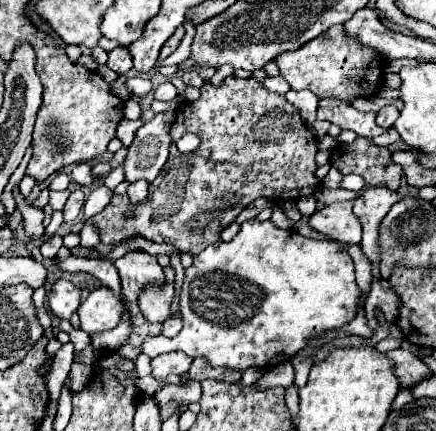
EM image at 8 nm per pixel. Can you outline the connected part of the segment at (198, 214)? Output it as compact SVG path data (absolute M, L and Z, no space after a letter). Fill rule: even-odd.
M228 76L222 86L204 84L200 92L202 94L196 102L184 102L176 110L176 120L170 128L170 156L156 180L150 184L148 198L134 206L126 194L114 196L100 214L88 220L90 224L98 226L100 242L114 244L126 236L138 234L146 240L158 244L172 244L180 252L190 252L196 256L212 242L218 242L220 230L232 224L242 212L242 208L246 208L256 198L264 196L274 202L286 202L298 200L318 190L318 180L314 176L314 156L318 150L318 140L308 128L308 124L302 120L300 112L290 106L284 96L274 96L256 80L242 80L234 76ZM184 134L196 134L200 138L200 146L190 154L182 154L176 148L176 140L180 140Z

